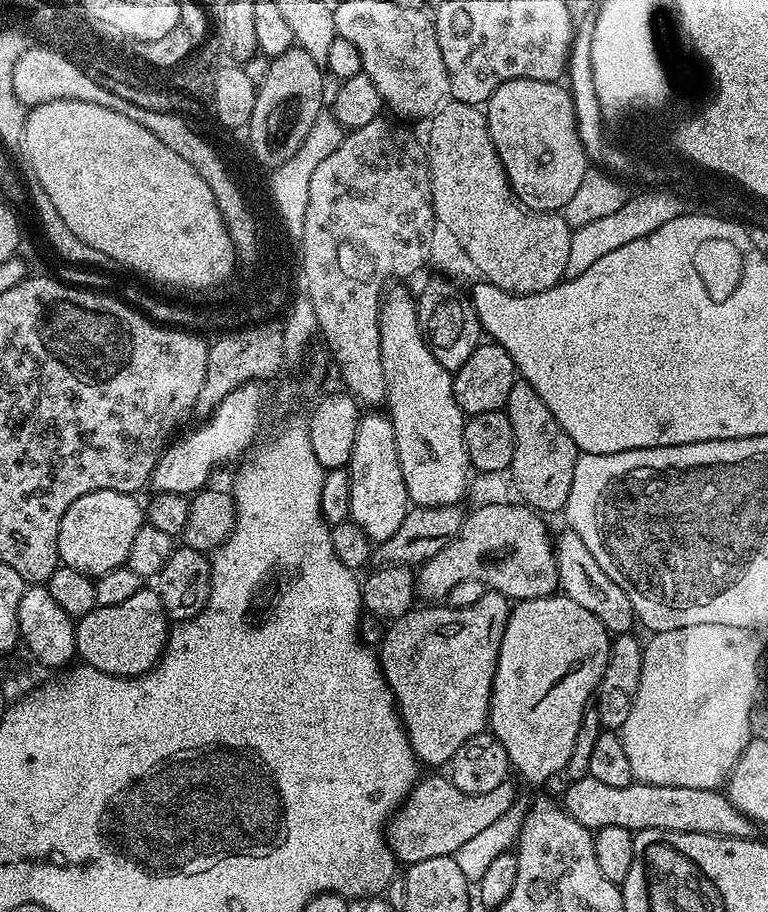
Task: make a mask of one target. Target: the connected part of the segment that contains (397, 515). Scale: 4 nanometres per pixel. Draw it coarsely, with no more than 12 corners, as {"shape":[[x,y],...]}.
{"shape":[[361,415],[347,464],[350,518],[374,542],[410,501],[394,426]]}

